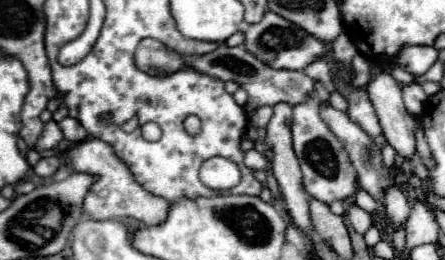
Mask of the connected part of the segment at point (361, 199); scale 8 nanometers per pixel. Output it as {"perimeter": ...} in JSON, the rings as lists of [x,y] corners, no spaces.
{"perimeter":[[[359,188],[359,190],[355,192],[355,204],[361,206],[361,208],[365,208],[369,214],[373,214],[373,212],[377,210],[377,202],[375,202],[375,198],[373,198],[369,192],[365,192],[363,188]]]}

